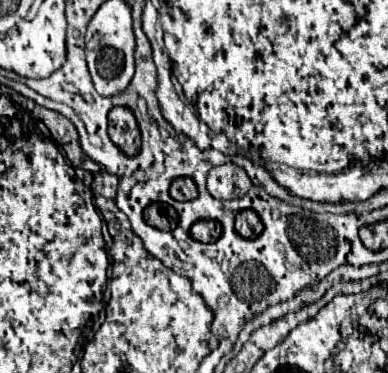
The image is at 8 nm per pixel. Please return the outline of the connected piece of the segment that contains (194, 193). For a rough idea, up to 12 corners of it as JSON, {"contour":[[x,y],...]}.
{"contour":[[180,177],[170,187],[176,201],[192,201],[198,197],[196,183]]}

